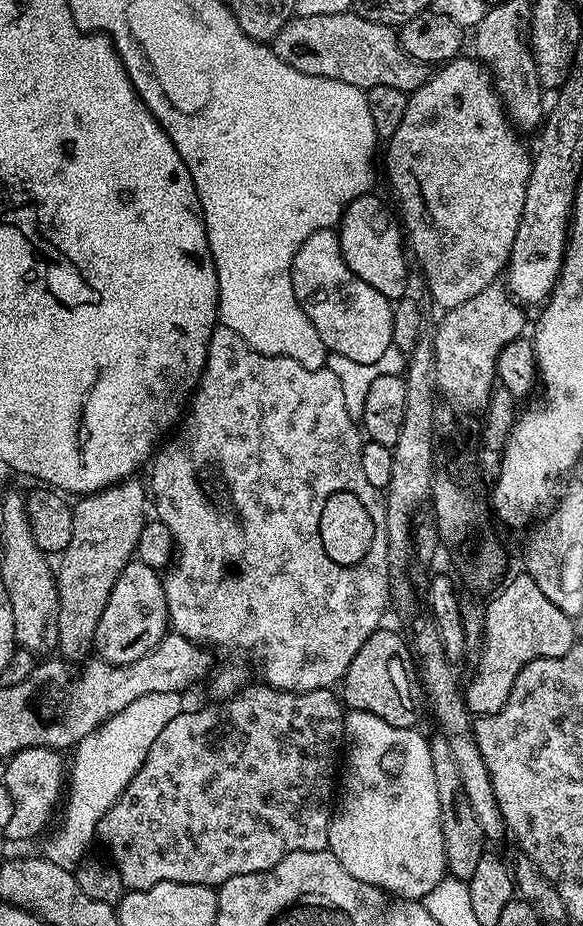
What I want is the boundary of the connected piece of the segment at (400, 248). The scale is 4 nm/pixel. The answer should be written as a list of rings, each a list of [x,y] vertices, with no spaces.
[[[376,194],[359,196],[344,209],[344,217],[338,225],[338,235],[340,248],[344,251],[344,261],[352,272],[358,274],[362,282],[374,286],[378,294],[395,302],[407,293],[404,291],[408,288],[408,264],[404,261],[406,244],[402,239],[402,228],[397,217],[393,216],[388,214],[387,206]]]

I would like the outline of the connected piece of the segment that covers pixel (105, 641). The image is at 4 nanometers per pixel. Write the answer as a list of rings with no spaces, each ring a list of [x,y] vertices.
[[[133,559],[118,575],[118,580],[106,599],[106,610],[102,610],[96,631],[95,655],[107,664],[133,664],[142,658],[142,654],[150,654],[150,650],[158,646],[169,628],[161,573],[140,560]]]

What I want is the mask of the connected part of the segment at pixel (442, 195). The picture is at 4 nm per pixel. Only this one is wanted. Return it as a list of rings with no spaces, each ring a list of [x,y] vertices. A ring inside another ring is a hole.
[[[461,54],[456,59],[439,65],[429,75],[427,82],[409,95],[406,114],[402,118],[398,130],[394,130],[392,137],[386,141],[388,180],[392,183],[397,198],[400,199],[401,213],[399,212],[399,215],[402,217],[402,228],[406,233],[411,255],[412,252],[416,255],[416,260],[420,263],[421,270],[424,271],[424,280],[428,283],[428,292],[432,295],[433,302],[441,304],[441,309],[444,310],[454,306],[462,306],[462,302],[470,302],[470,298],[474,298],[474,294],[482,294],[482,290],[486,290],[492,284],[497,283],[498,277],[496,275],[499,272],[501,275],[505,271],[508,255],[514,246],[514,234],[518,234],[518,222],[522,214],[522,206],[526,202],[526,186],[532,169],[533,153],[520,141],[521,133],[509,120],[500,96],[496,93],[496,85],[491,72],[479,60],[471,55],[468,56]]]

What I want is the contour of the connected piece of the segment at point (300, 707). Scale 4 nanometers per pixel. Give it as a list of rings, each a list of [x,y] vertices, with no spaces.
[[[259,687],[212,702],[216,704],[197,712],[182,710],[178,718],[166,722],[162,734],[154,738],[146,762],[98,822],[99,843],[104,843],[111,867],[121,876],[125,889],[149,888],[158,882],[219,886],[238,874],[270,870],[291,852],[327,849],[345,709],[332,697],[332,688],[284,692]]]

